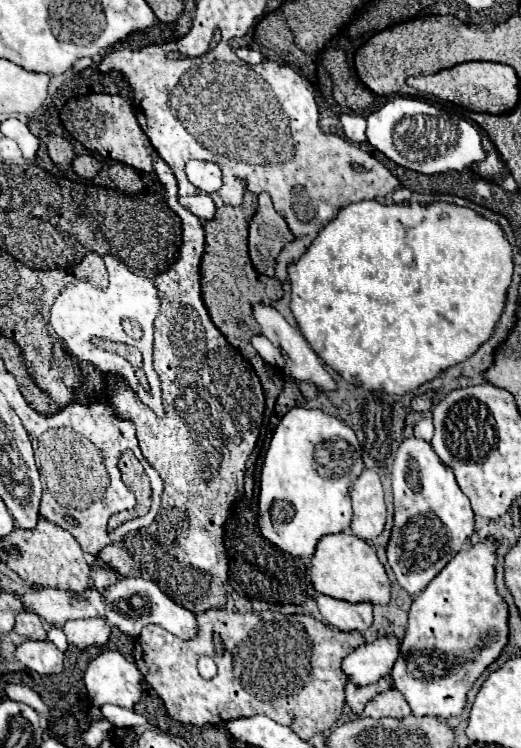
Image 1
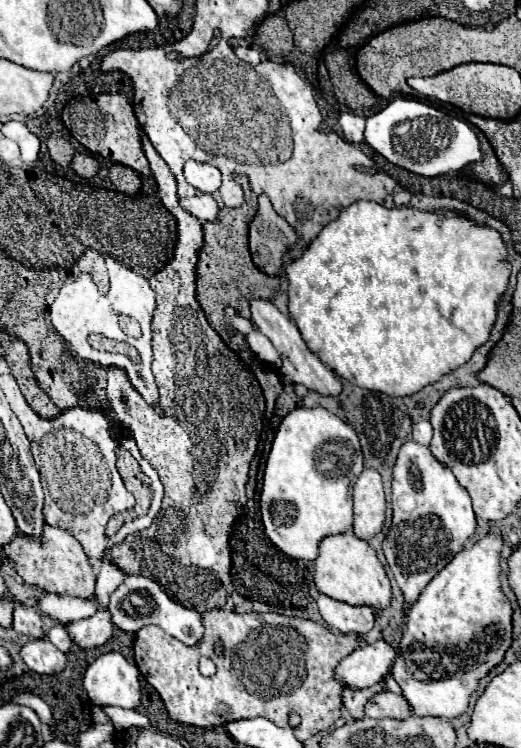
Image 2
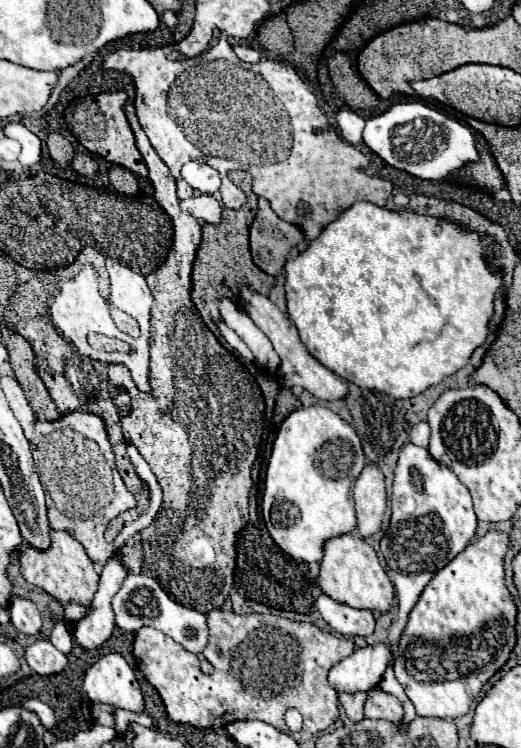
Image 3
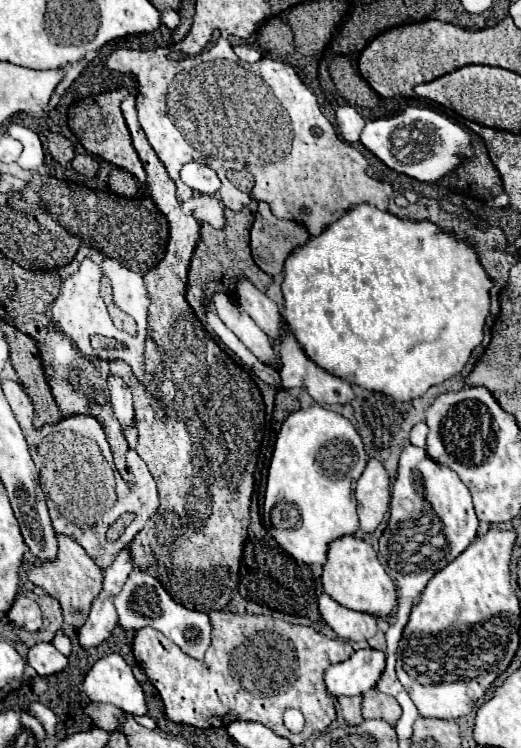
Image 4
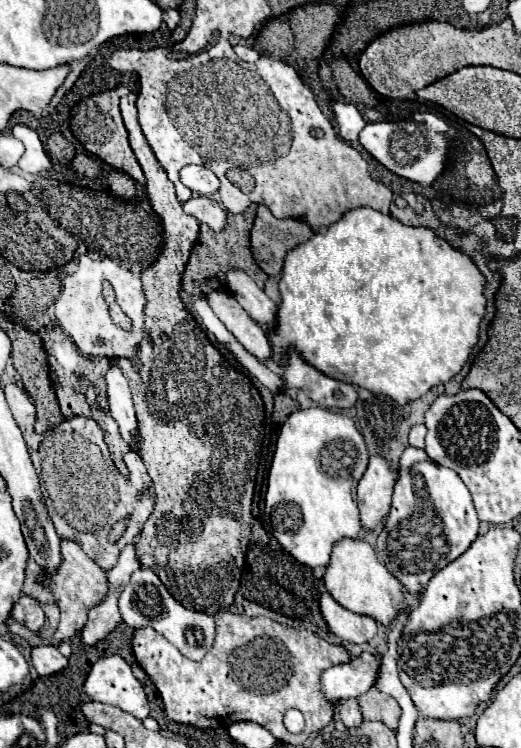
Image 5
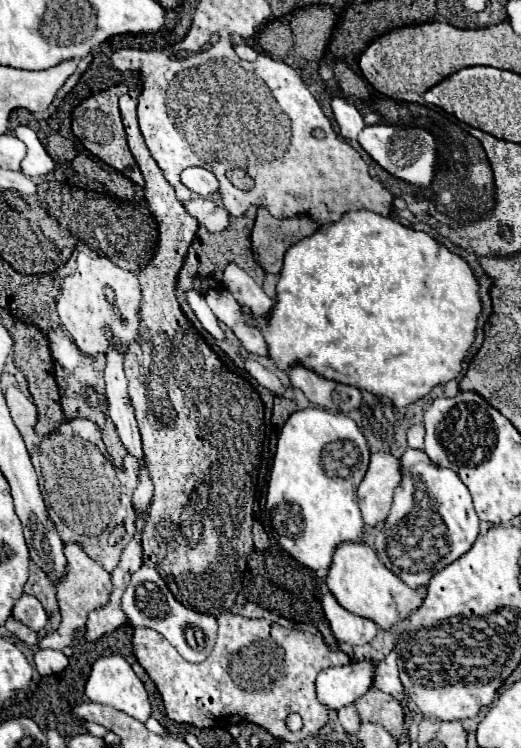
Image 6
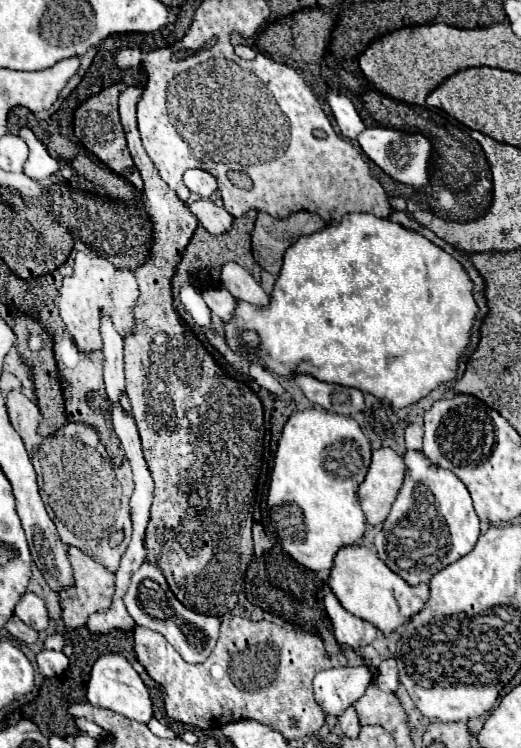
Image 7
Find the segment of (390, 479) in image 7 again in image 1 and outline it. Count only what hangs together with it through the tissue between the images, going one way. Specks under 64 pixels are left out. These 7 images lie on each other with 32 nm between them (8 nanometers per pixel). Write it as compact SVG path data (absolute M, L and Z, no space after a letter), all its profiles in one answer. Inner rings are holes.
M364 468L364 472L360 474L352 488L352 504L354 504L352 532L362 540L376 538L384 530L386 520L382 482L376 472Z

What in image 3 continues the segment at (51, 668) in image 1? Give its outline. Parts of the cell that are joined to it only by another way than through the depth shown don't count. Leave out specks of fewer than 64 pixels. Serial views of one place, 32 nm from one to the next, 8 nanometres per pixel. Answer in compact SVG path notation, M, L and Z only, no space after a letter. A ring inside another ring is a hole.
M38 640L32 646L28 646L24 652L24 658L28 666L42 676L62 672L68 664L66 656L60 650L56 650L50 640Z

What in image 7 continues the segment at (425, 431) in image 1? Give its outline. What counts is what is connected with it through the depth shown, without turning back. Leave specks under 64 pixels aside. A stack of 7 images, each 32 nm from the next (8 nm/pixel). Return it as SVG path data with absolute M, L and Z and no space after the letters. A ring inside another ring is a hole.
M408 424L408 428L404 430L406 448L408 450L422 450L422 436L424 436L424 428L420 424Z

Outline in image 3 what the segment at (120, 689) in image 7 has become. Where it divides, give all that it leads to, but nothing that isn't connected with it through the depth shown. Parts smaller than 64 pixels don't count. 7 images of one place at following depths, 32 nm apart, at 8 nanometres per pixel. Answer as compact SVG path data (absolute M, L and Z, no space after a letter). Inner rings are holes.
M106 654L84 676L84 692L92 702L144 712L144 696L134 670L120 654Z

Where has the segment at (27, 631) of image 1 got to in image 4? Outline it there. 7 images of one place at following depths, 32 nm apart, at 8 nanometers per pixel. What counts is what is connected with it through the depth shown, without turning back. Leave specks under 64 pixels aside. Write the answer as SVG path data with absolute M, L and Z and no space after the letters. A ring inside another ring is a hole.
M18 596L16 602L12 604L8 618L12 624L16 624L22 630L28 632L38 632L42 628L42 610L40 606L28 598L28 596Z

